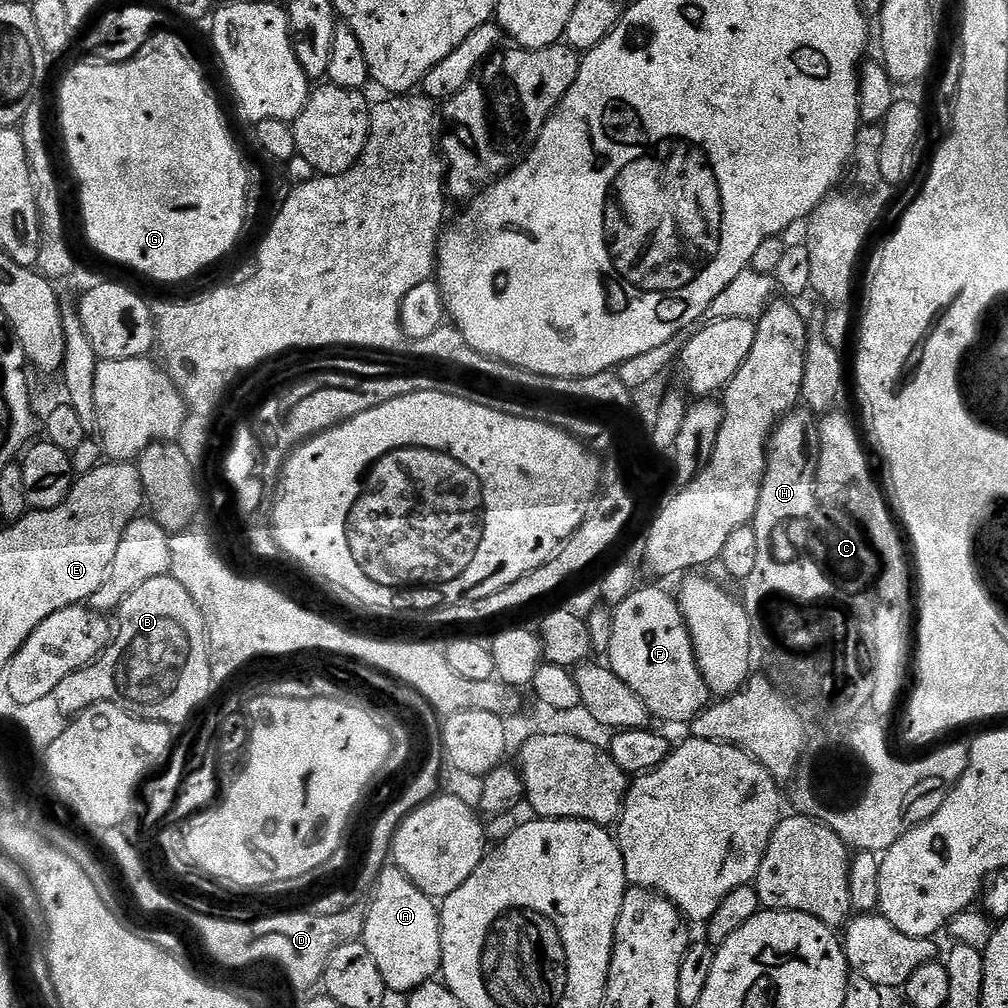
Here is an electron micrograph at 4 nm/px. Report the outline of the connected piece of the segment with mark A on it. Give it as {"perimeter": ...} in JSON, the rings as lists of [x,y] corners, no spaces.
{"perimeter":[[[385,866],[381,870],[374,888],[376,893],[372,896],[372,904],[367,905],[368,917],[362,943],[374,957],[389,993],[411,994],[415,988],[429,983],[440,971],[440,909],[433,897],[418,890],[418,886],[414,886],[414,882],[410,882],[410,878],[395,866]]]}

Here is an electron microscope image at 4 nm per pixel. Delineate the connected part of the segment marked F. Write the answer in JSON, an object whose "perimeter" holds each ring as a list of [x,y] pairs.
{"perimeter":[[[637,587],[636,591],[626,598],[612,612],[614,634],[610,634],[610,646],[606,653],[607,667],[612,669],[630,690],[638,696],[646,706],[649,717],[669,720],[672,724],[691,722],[710,704],[710,693],[704,675],[696,661],[696,652],[692,648],[692,639],[688,627],[684,624],[684,615],[680,609],[677,597],[660,588]]]}

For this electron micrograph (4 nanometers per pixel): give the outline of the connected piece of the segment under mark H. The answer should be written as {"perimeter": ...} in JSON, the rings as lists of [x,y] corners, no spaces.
{"perimeter":[[[800,406],[788,413],[777,424],[768,442],[768,461],[762,478],[762,490],[758,494],[758,510],[752,520],[751,528],[758,534],[758,559],[750,578],[742,581],[745,610],[757,611],[768,597],[774,597],[779,591],[800,596],[824,595],[828,592],[828,581],[820,576],[812,564],[794,561],[787,555],[776,556],[776,540],[784,535],[790,522],[796,516],[809,513],[812,508],[814,479],[809,476],[810,464],[818,457],[820,434],[818,420],[807,408]]]}

